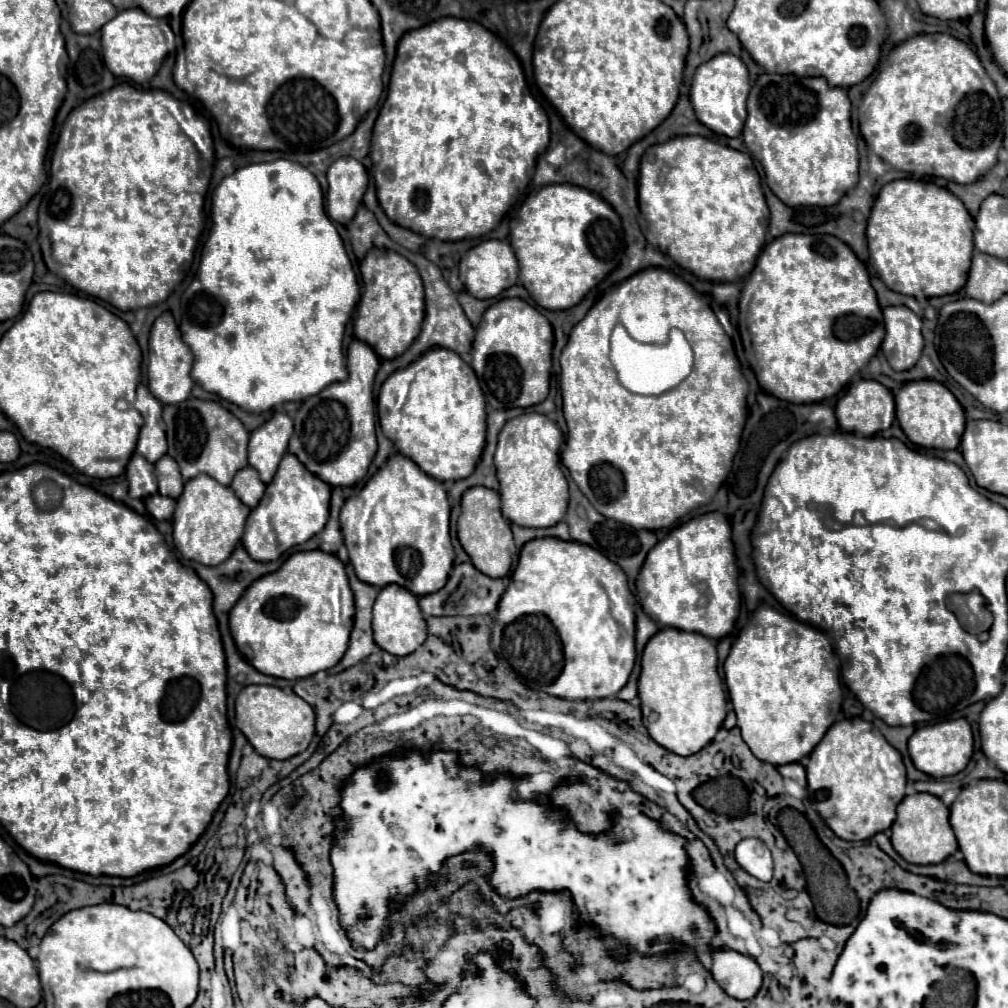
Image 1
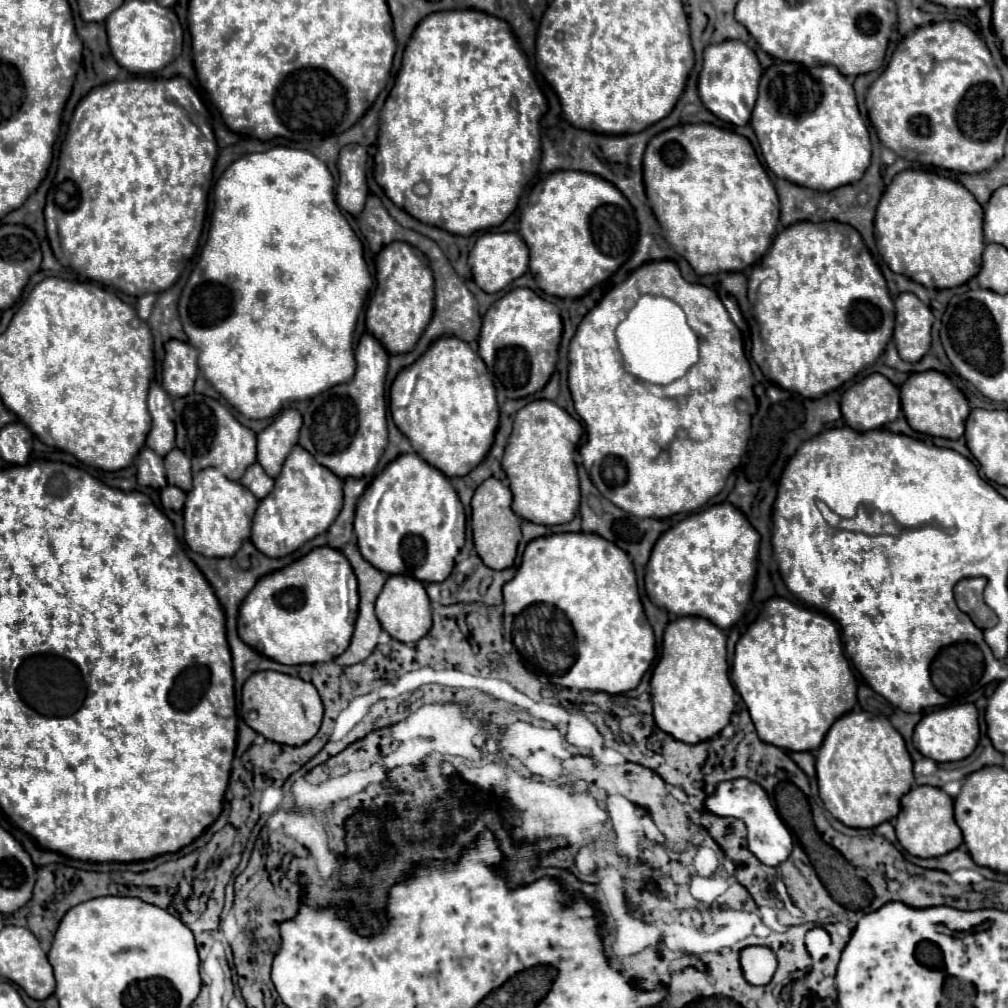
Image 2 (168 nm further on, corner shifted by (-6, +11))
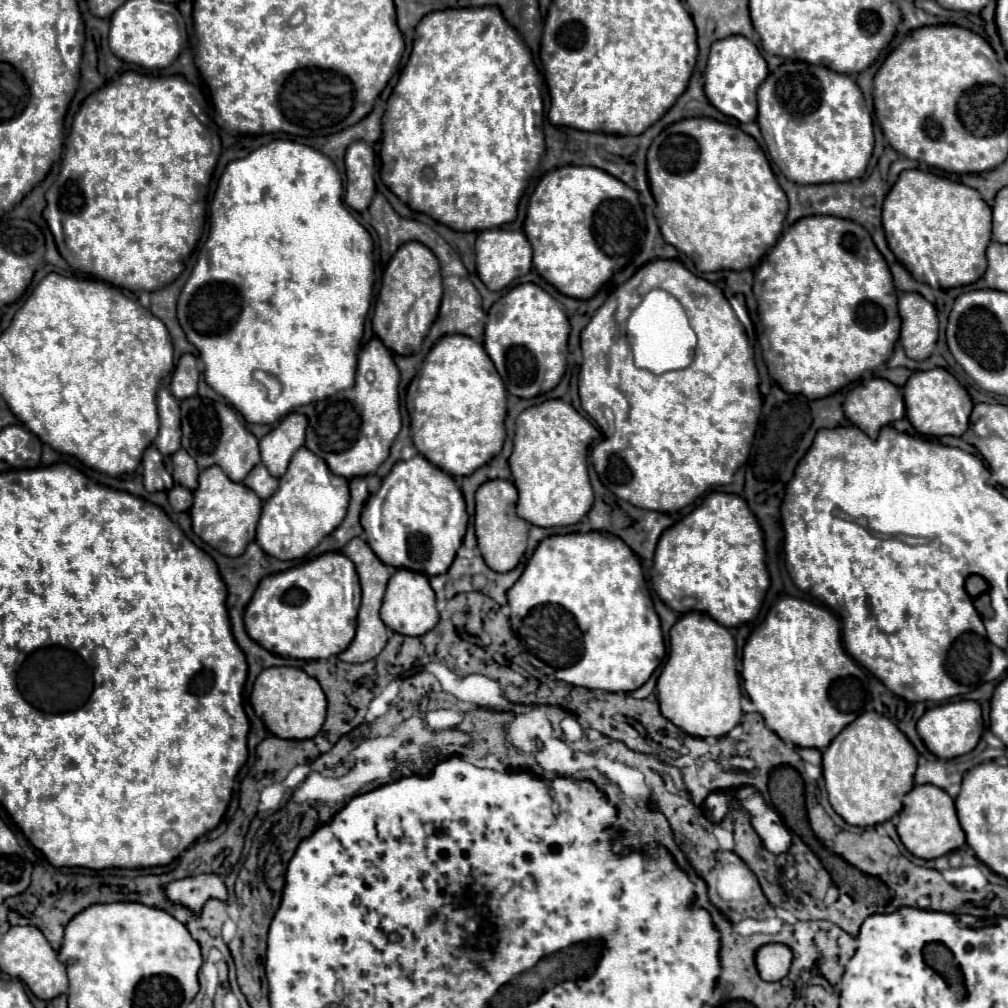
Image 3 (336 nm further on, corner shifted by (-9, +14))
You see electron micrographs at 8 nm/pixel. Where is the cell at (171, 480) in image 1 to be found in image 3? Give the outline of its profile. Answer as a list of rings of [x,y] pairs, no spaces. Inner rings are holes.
[[[179,449],[177,453],[171,455],[173,459],[173,481],[177,485],[187,487],[189,491],[197,489],[197,477],[199,477],[199,467],[193,461],[193,457],[189,457],[189,453],[185,453],[185,449]]]

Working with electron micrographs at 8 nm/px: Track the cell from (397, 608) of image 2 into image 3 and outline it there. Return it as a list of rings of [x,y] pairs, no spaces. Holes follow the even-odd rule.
[[[397,569],[397,573],[387,583],[387,591],[381,605],[381,619],[395,633],[409,635],[409,637],[419,637],[431,631],[439,623],[439,613],[435,609],[435,593],[429,585],[429,579],[423,573]]]

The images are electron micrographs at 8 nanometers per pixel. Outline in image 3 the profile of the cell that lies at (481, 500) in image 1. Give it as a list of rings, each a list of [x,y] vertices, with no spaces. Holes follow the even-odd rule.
[[[503,479],[487,481],[477,489],[475,501],[477,501],[475,535],[477,535],[479,551],[485,559],[485,563],[497,573],[507,573],[507,571],[515,569],[515,565],[519,563],[521,555],[527,549],[527,531],[531,527],[525,519],[521,519],[515,513],[515,505],[517,505],[515,485],[511,481],[503,481]]]

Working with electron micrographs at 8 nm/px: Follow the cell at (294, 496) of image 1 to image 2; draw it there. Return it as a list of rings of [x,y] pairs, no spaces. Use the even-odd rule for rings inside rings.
[[[294,446],[276,478],[272,494],[258,504],[252,524],[254,546],[270,558],[282,558],[296,552],[308,540],[330,528],[342,510],[342,498],[342,480],[338,480],[328,468],[320,466],[302,446]]]

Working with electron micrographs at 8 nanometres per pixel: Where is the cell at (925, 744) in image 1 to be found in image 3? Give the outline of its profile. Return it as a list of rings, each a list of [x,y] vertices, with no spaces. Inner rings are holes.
[[[953,701],[953,703],[927,709],[917,723],[917,733],[923,739],[925,747],[941,759],[953,759],[953,757],[965,755],[971,749],[975,749],[975,745],[981,739],[981,733],[983,733],[981,707],[977,701]]]

